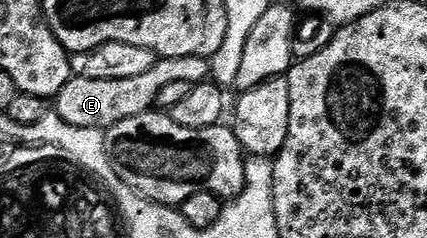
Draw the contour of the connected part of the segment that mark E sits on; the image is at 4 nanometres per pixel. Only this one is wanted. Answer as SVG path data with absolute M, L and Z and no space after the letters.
M200 56L159 58L151 71L125 80L84 80L71 77L70 82L64 84L64 88L60 88L56 99L56 113L60 116L60 120L76 124L76 128L107 131L120 124L120 120L132 120L132 116L151 113L155 109L160 92L164 92L168 84L177 82L197 84L209 78L210 63Z

